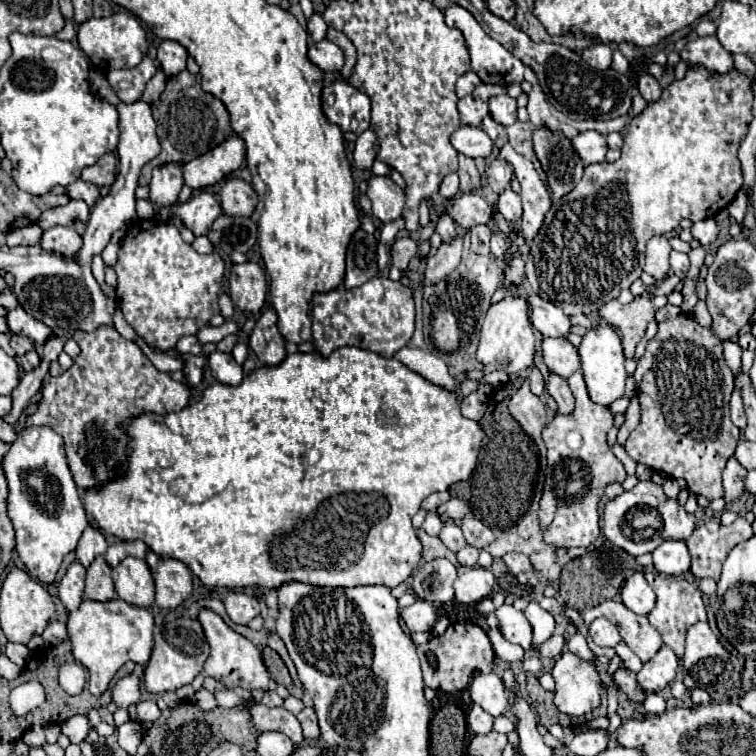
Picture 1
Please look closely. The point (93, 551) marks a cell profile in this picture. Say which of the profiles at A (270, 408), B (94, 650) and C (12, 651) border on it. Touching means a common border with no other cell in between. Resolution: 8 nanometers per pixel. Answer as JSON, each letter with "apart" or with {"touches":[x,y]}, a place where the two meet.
{"A":{"touches":[100,531]},"B":"apart","C":"apart"}

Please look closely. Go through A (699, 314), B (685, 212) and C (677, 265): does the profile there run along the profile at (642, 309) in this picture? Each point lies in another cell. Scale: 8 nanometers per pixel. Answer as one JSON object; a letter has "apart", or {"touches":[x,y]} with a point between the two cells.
{"A":"apart","B":{"touches":[604,304]},"C":"apart"}

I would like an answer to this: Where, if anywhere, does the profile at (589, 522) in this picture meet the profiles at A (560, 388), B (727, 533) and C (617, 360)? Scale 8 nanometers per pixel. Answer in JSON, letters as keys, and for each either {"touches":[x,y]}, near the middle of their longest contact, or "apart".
{"A":{"touches":[573,399]},"B":"apart","C":{"touches":[588,391]}}

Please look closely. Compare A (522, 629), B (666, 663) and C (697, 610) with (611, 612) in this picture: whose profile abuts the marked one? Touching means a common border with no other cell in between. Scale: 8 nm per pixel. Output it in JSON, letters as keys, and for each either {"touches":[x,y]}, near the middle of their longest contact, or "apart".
{"A":"apart","B":{"touches":[654,655]},"C":{"touches":[655,628]}}

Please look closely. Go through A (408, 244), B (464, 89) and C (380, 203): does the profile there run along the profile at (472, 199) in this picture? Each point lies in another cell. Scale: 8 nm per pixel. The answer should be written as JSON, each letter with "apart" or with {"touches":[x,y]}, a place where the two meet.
{"A":"apart","B":"apart","C":"apart"}

